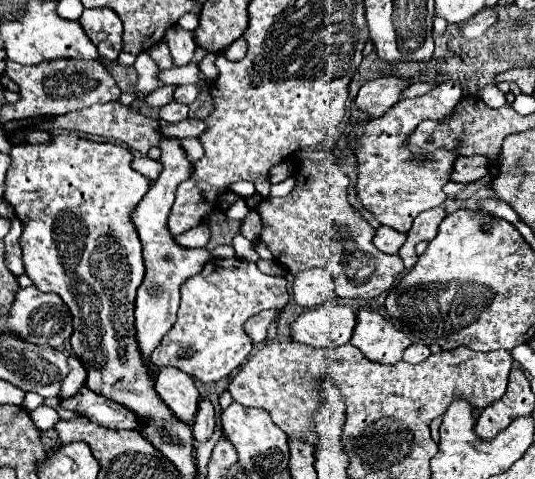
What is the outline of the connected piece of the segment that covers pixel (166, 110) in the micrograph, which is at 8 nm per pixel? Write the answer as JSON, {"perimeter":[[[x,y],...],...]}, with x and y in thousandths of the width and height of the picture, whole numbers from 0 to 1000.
{"perimeter":[[[321,211],[299,228],[299,248],[314,253],[314,257],[333,257],[348,244],[351,244],[351,219],[340,219],[333,211]]]}

